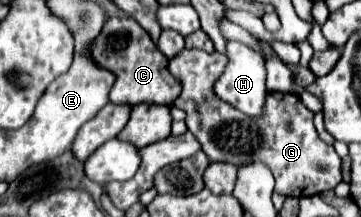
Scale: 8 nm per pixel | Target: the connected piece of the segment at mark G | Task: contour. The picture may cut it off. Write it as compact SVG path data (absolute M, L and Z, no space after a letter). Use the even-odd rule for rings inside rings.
M182 50L176 58L168 62L170 74L182 84L180 96L190 96L194 104L186 108L186 126L198 138L210 162L230 162L238 168L250 162L264 162L276 178L274 192L296 198L322 194L342 182L340 156L334 152L332 146L318 138L316 128L312 124L314 114L300 102L298 96L270 92L266 96L266 110L262 112L262 118L248 118L230 104L216 100L212 92L214 78L220 78L224 68L226 68L224 54L204 50ZM318 164L324 164L326 168L318 170Z

